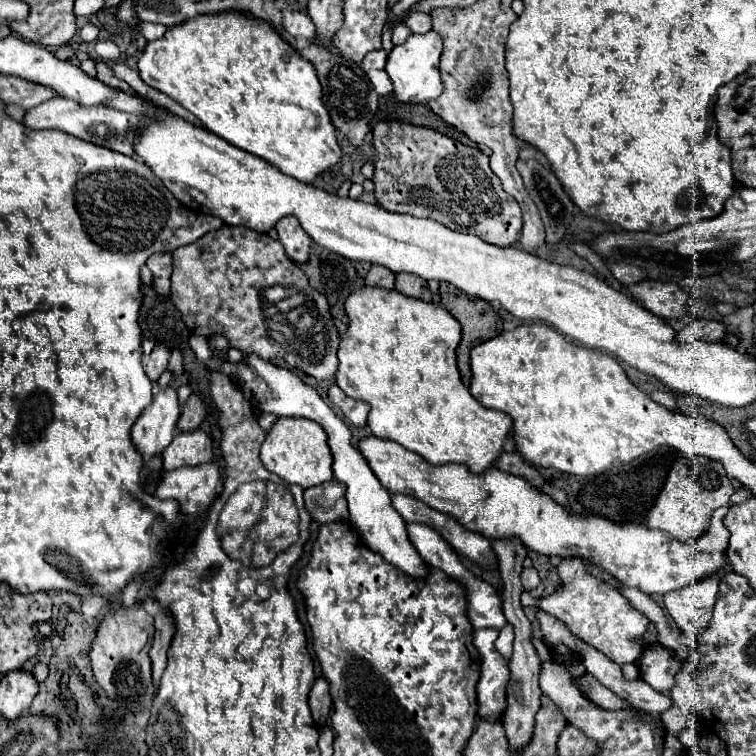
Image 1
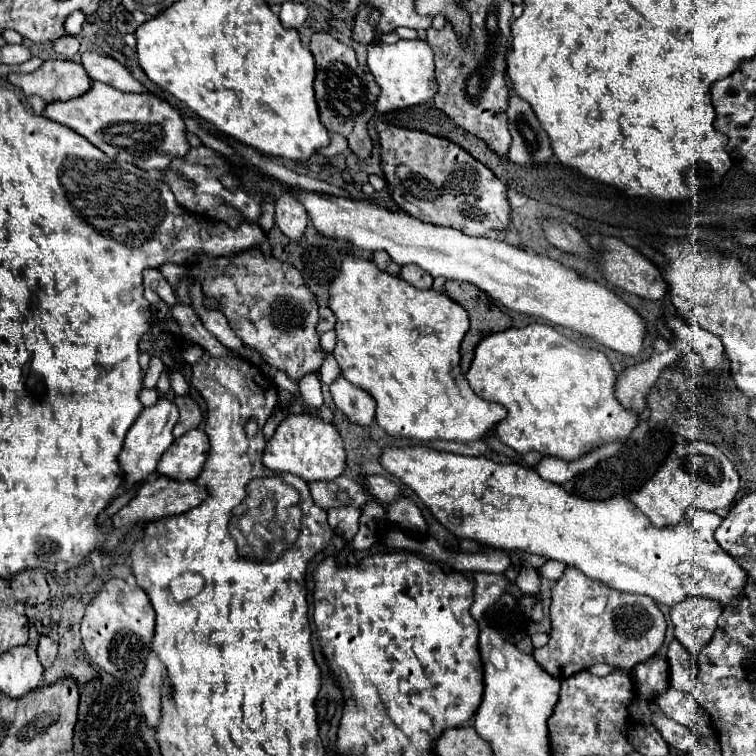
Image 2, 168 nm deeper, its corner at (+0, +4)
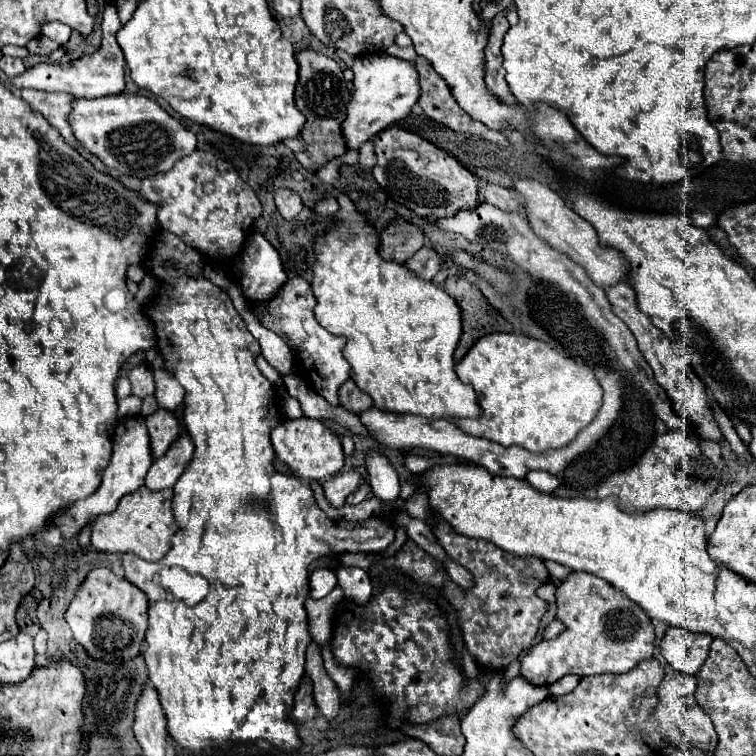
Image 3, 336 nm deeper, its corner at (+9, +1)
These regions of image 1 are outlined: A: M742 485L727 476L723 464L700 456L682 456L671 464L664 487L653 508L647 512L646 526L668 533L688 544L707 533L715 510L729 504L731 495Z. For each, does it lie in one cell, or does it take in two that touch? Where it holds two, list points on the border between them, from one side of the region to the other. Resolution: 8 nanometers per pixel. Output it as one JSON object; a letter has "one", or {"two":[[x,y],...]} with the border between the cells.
{"A":"one"}

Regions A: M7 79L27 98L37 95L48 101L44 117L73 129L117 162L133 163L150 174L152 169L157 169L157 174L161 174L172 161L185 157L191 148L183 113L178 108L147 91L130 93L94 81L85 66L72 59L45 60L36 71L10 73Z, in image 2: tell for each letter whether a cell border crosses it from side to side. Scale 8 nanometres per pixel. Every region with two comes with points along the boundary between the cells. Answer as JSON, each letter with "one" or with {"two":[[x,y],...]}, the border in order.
{"A":{"two":[[93,80],[90,88],[83,94],[67,100],[53,100],[48,103]]}}

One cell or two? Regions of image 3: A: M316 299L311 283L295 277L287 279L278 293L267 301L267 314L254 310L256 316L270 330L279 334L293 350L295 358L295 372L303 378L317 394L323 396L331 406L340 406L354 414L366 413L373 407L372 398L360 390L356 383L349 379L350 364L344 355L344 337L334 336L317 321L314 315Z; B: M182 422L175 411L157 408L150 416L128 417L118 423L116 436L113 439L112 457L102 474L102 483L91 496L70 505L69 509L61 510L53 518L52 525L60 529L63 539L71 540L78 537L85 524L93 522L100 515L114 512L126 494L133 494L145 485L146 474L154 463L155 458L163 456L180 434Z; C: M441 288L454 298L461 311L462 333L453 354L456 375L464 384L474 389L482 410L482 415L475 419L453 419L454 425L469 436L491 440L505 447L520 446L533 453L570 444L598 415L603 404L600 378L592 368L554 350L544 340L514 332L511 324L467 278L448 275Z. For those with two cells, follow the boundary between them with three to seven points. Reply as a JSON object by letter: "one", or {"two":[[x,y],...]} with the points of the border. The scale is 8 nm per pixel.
{"A":{"two":[[347,377],[337,389],[339,404]]},"B":{"two":[[145,417],[144,421],[149,436],[149,446],[155,457]]},"C":{"two":[[513,332],[485,333],[455,363]]}}

